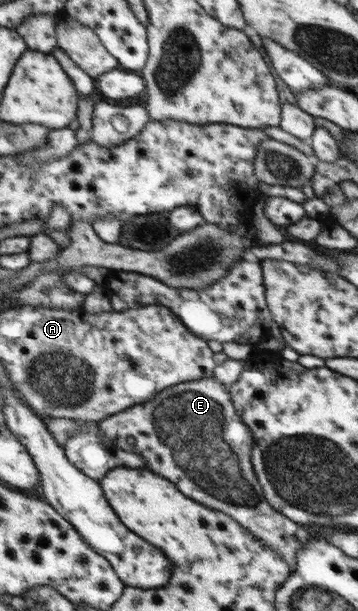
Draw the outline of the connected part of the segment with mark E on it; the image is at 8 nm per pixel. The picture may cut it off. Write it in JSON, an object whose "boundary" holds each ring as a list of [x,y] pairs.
{"boundary":[[[217,378],[197,379],[172,386],[161,391],[150,401],[138,404],[99,422],[98,428],[107,438],[115,441],[123,450],[140,454],[146,467],[156,471],[163,478],[176,483],[190,499],[201,503],[211,510],[223,511],[235,522],[240,523],[263,546],[270,548],[288,564],[290,569],[296,565],[296,553],[304,548],[313,536],[297,526],[295,522],[285,518],[274,507],[265,502],[264,493],[250,463],[251,447],[254,439],[249,428],[241,422],[232,407],[227,384],[223,385]]]}

